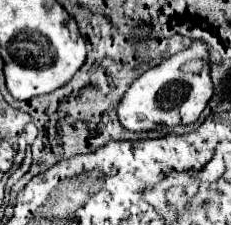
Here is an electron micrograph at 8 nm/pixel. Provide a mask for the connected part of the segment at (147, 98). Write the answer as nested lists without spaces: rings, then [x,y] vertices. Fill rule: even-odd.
[[[193,41],[189,49],[163,59],[157,67],[145,71],[137,81],[133,81],[133,85],[119,101],[117,117],[119,123],[133,133],[191,125],[199,119],[211,95],[213,83],[209,79],[207,47],[201,41]]]

